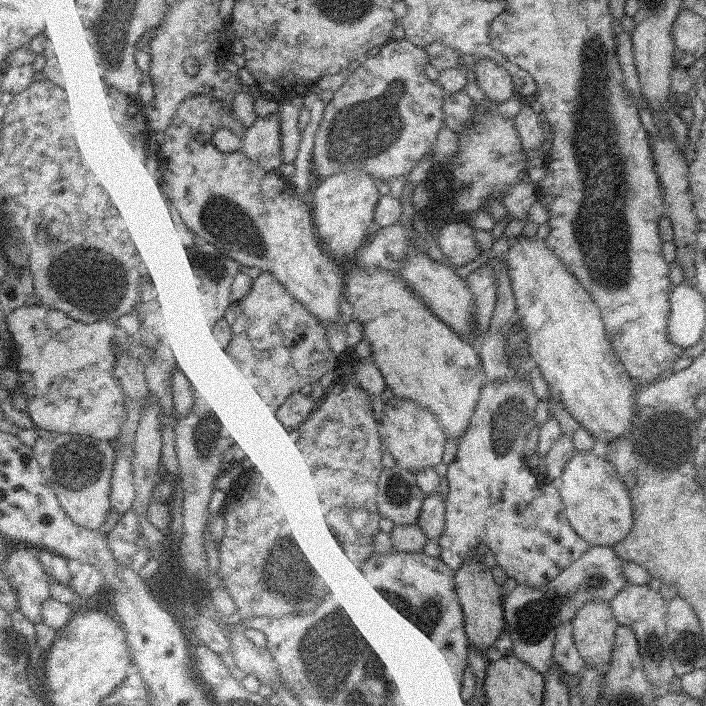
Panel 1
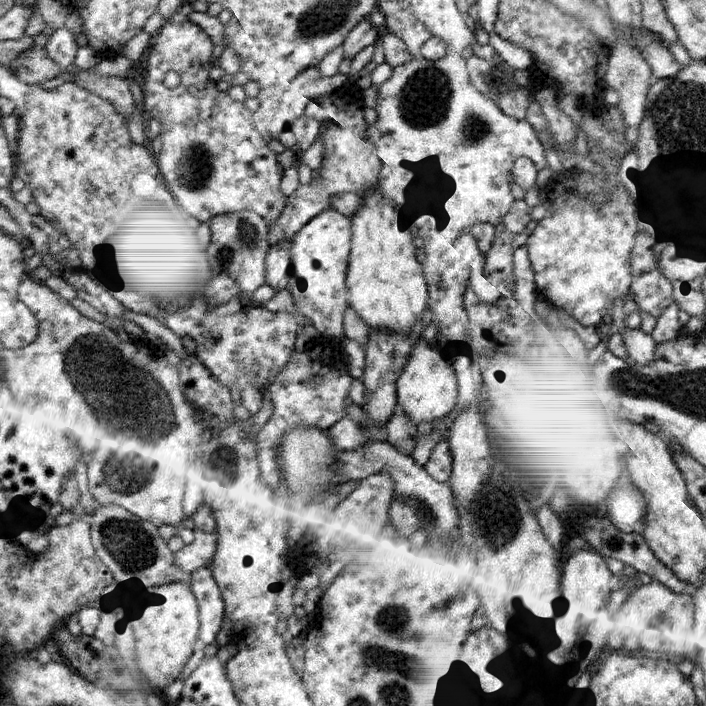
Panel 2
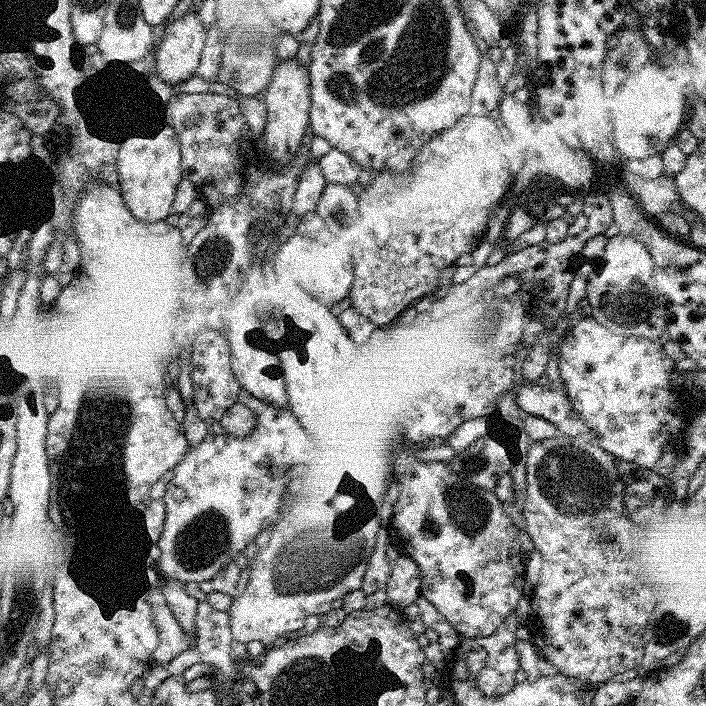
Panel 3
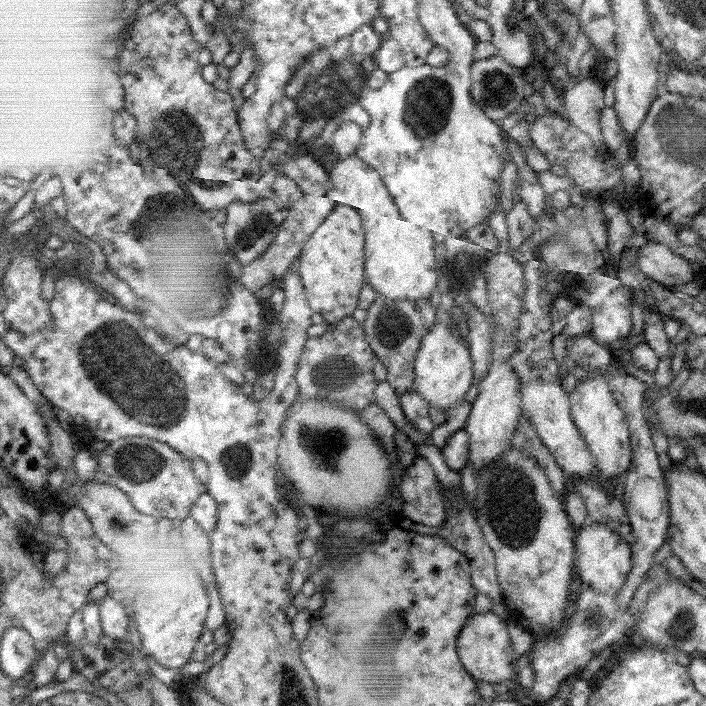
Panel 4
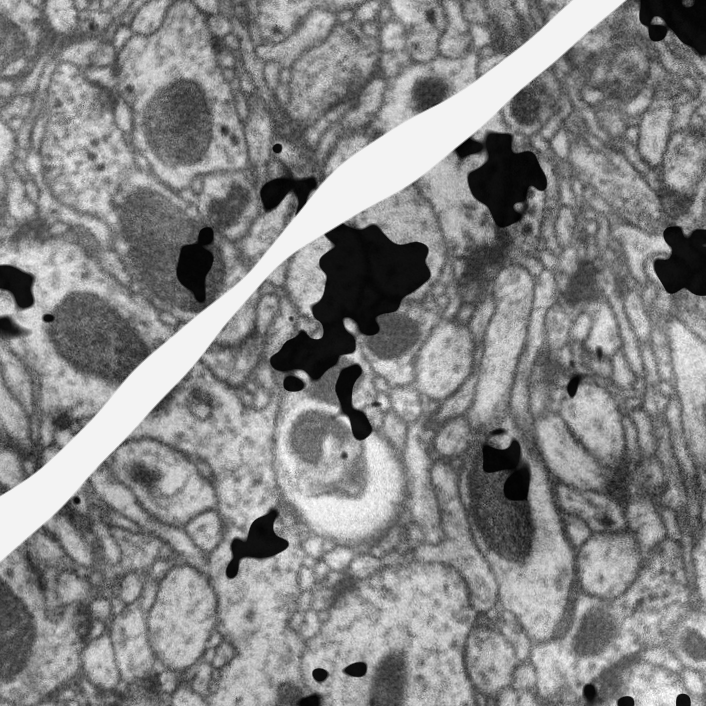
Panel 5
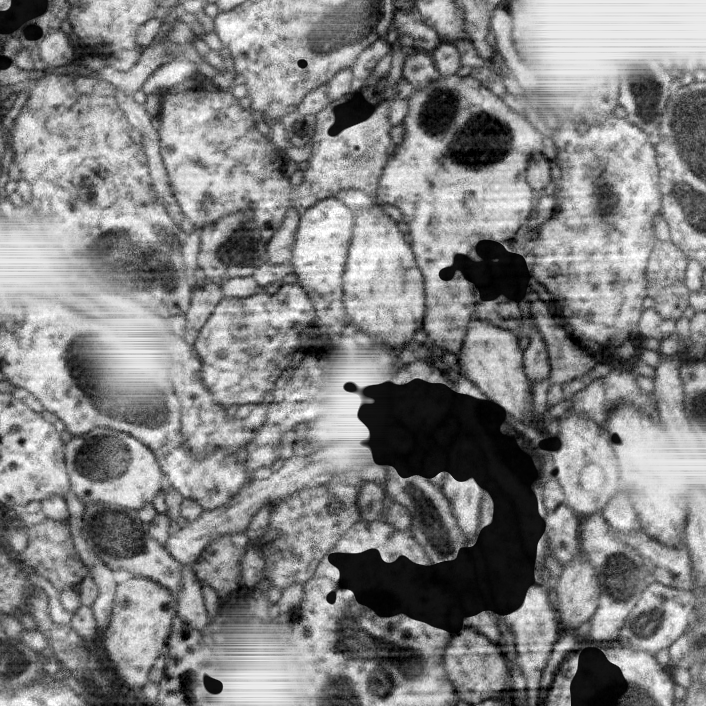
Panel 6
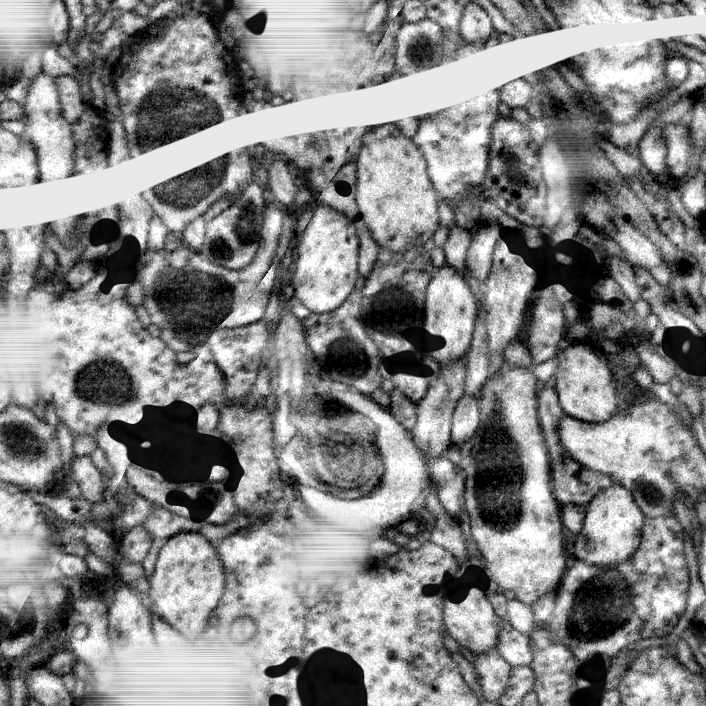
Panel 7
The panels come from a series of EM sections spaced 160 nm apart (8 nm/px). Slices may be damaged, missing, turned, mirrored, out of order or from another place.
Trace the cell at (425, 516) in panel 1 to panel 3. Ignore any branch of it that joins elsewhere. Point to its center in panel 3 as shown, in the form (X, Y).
(310, 184)

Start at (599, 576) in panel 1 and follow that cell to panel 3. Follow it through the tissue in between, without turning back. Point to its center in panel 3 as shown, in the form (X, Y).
(247, 58)

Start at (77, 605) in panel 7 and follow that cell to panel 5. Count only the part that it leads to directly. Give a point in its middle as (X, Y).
(100, 664)

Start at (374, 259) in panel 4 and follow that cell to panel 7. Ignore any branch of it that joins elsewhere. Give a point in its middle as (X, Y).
(394, 196)

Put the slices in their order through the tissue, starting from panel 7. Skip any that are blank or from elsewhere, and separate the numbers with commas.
7, 5, 4, 2, 6, 3, 1

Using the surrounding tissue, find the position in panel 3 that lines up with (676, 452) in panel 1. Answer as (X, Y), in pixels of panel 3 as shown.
(65, 191)

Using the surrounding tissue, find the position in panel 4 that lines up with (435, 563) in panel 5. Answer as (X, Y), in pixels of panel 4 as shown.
(433, 545)

